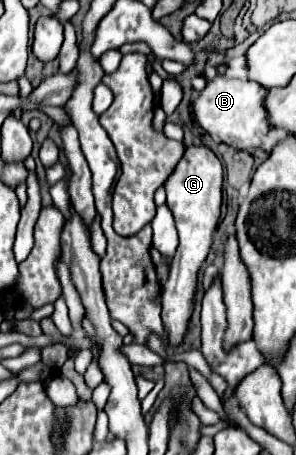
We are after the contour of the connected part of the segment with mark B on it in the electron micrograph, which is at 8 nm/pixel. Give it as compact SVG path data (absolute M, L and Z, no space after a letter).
M215 76L191 102L191 114L207 134L217 136L221 142L237 150L257 148L261 146L261 138L269 132L267 112L263 108L265 94L267 90L255 84L253 80L235 80L235 78Z

